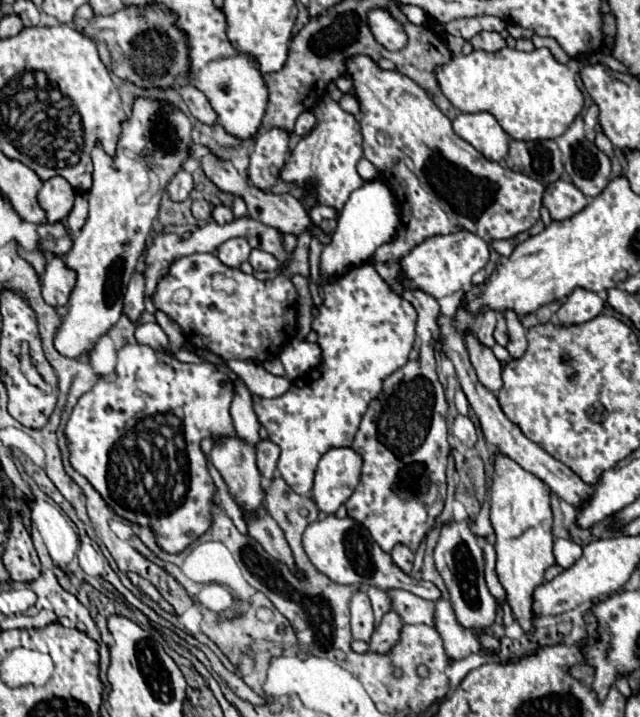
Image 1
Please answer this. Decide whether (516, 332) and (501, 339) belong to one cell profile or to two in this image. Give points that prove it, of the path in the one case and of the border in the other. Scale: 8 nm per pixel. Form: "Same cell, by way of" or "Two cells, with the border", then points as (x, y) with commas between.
Two cells, with the border (503, 312), (506, 320), (509, 337), (509, 343), (506, 347)

